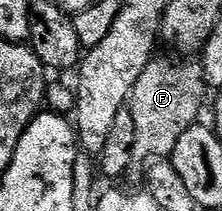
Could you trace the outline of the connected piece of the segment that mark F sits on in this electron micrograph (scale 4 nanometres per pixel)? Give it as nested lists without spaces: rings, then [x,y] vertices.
[[[155,56],[143,68],[135,88],[129,95],[127,108],[132,111],[135,120],[134,159],[149,158],[159,160],[172,155],[179,136],[187,132],[198,121],[201,105],[205,102],[205,69],[200,61],[189,58],[161,58]]]

